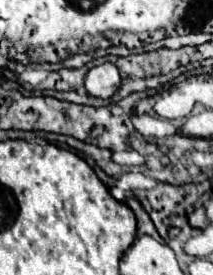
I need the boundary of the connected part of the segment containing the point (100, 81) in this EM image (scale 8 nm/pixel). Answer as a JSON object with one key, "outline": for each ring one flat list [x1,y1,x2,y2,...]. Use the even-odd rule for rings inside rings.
{"outline":[[111,62,91,68,85,76,85,90,97,98,111,98,121,84,119,68]]}

